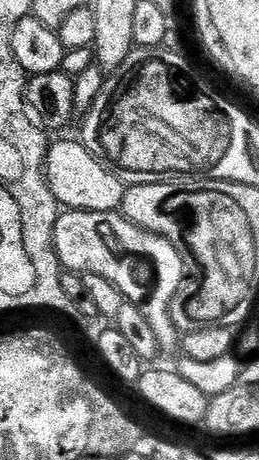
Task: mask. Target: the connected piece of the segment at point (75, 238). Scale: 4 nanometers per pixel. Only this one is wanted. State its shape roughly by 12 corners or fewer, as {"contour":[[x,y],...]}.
{"contour":[[63,211],[52,247],[63,269],[103,276],[123,301],[145,305],[167,266],[106,256],[98,212]]}

